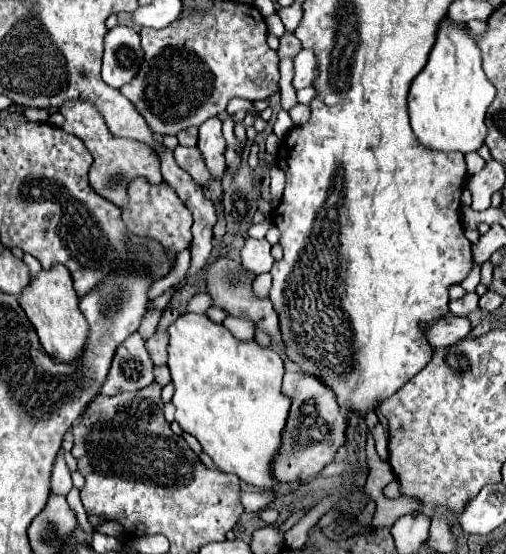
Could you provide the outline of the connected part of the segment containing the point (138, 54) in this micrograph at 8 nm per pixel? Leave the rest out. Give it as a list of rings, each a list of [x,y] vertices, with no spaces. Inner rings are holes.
[[[118,25],[108,31],[104,41],[104,61],[102,79],[106,85],[118,89],[130,83],[144,61],[144,51],[140,47],[140,35],[132,27]]]

